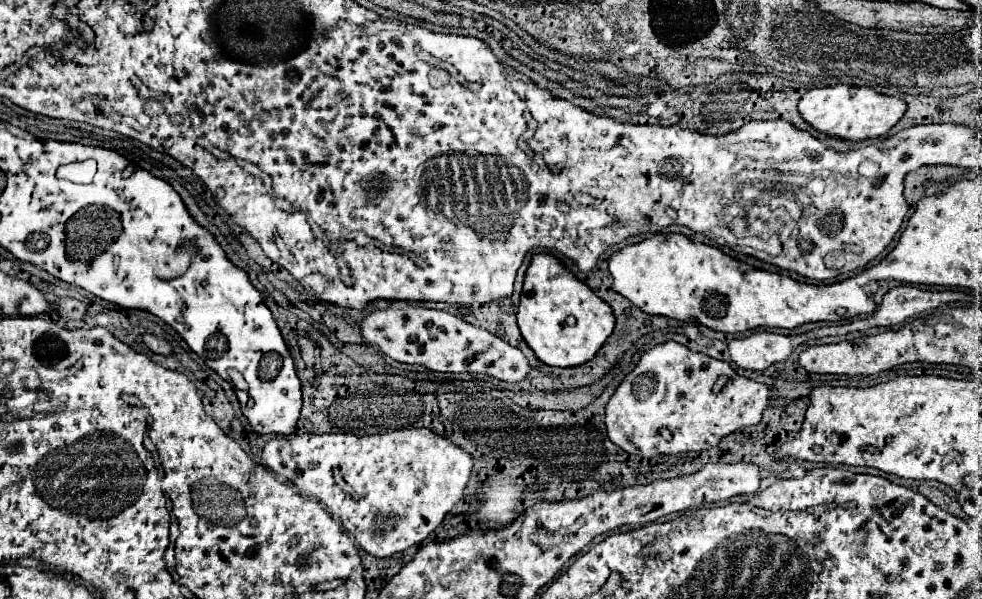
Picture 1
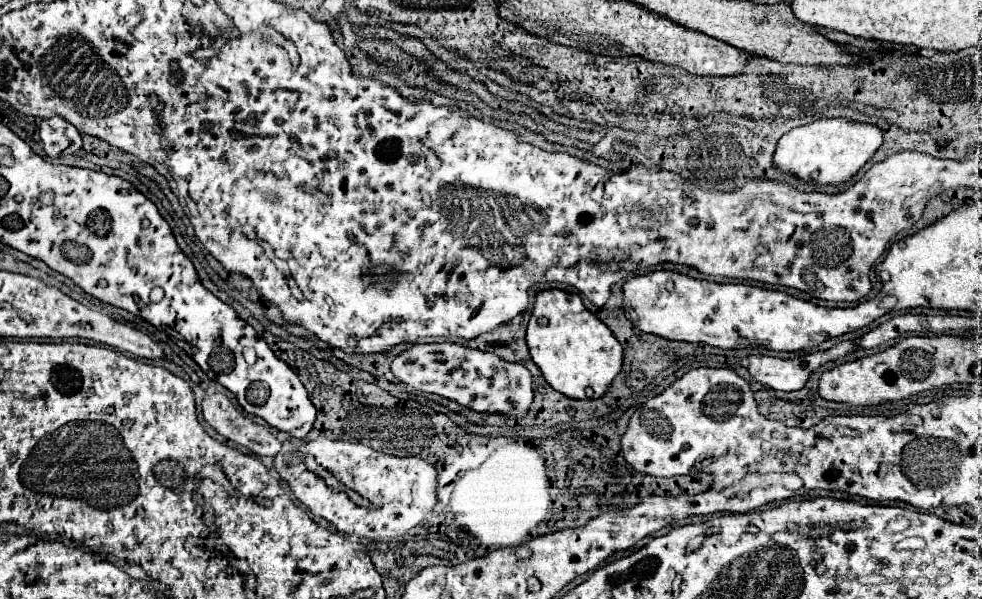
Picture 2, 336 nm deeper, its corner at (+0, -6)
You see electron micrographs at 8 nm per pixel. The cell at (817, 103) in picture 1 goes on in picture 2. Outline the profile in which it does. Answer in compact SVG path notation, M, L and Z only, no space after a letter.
M847 118L815 120L811 124L789 130L773 152L773 164L781 172L795 174L803 182L817 184L845 184L849 182L879 150L883 144L883 132L873 124L859 124Z

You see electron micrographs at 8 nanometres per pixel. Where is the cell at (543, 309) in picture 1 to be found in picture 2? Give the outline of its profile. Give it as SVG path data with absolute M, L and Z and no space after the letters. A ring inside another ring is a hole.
M543 290L537 294L527 328L527 344L545 380L559 394L575 400L601 398L623 366L623 348L611 330L583 306L577 294L563 290ZM539 318L545 318L547 324L541 326Z

